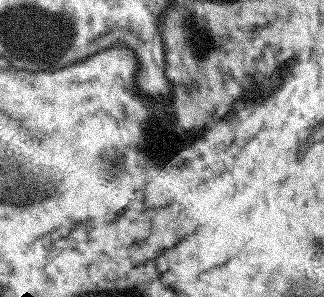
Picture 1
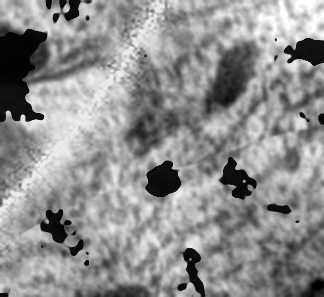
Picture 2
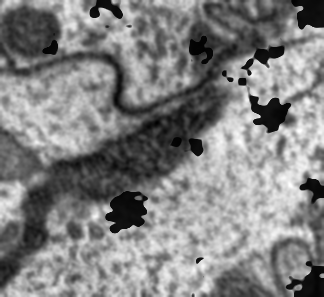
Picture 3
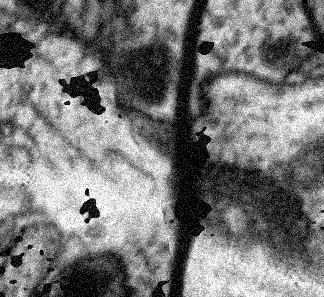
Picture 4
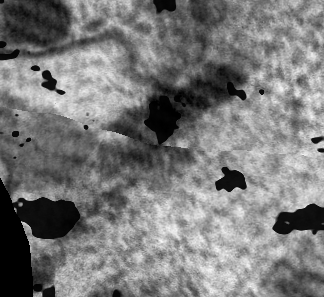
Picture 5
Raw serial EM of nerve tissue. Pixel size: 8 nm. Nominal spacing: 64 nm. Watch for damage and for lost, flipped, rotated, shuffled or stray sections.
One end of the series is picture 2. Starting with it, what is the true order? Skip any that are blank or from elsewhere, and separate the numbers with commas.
2, 1, 5, 3, 4

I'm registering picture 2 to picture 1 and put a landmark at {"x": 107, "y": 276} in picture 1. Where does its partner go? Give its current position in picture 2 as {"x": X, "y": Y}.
{"x": 107, "y": 285}

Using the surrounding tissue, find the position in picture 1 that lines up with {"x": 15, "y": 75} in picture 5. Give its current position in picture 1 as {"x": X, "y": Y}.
{"x": 14, "y": 91}

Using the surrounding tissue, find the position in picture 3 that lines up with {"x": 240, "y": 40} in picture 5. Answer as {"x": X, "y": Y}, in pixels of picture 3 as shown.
{"x": 236, "y": 64}

